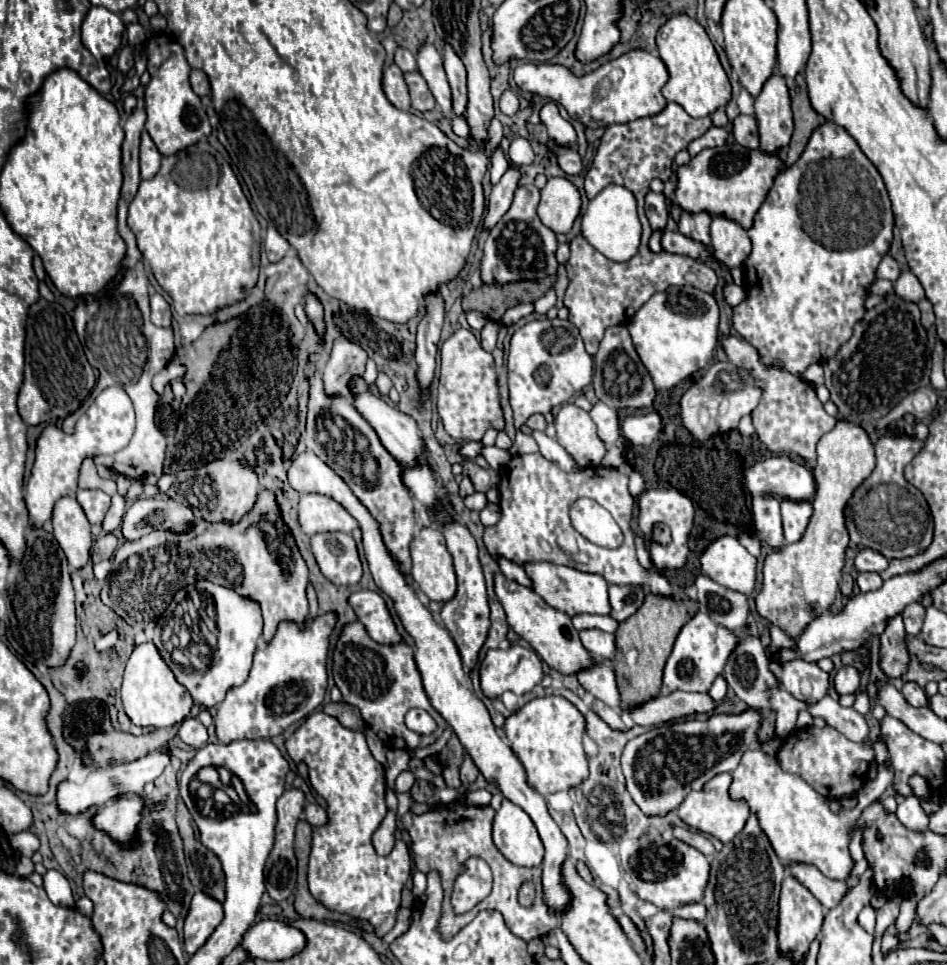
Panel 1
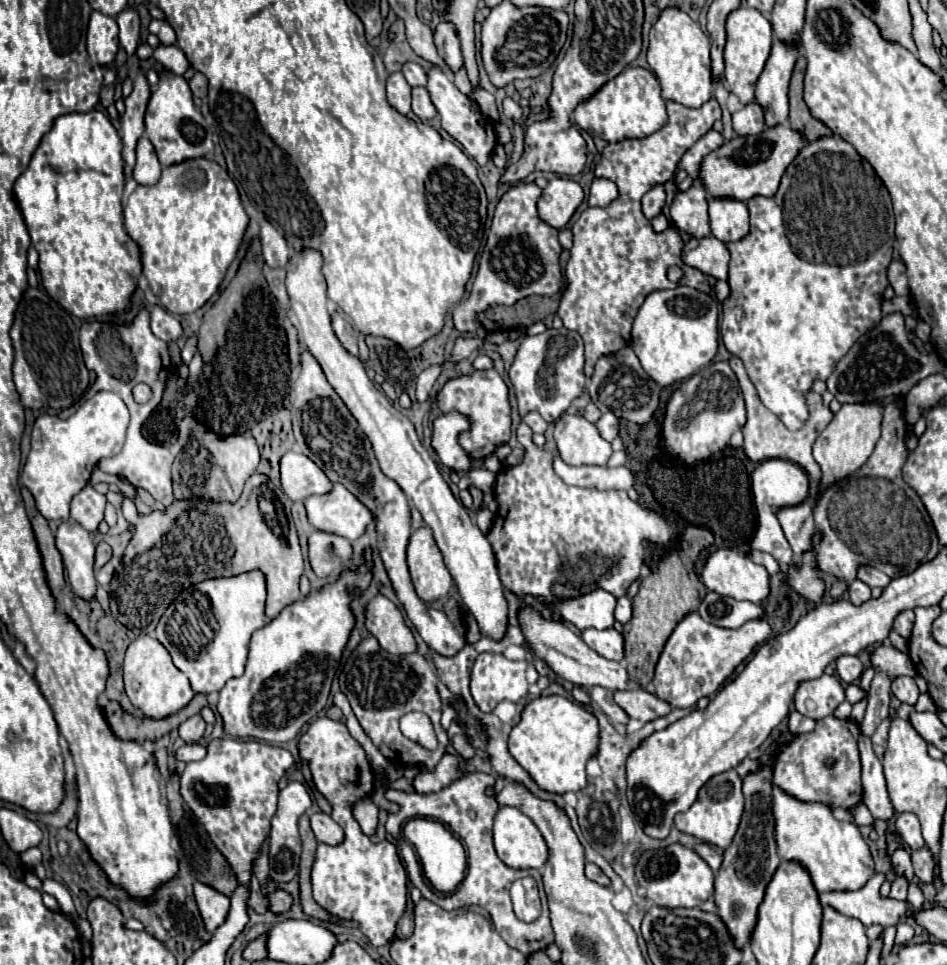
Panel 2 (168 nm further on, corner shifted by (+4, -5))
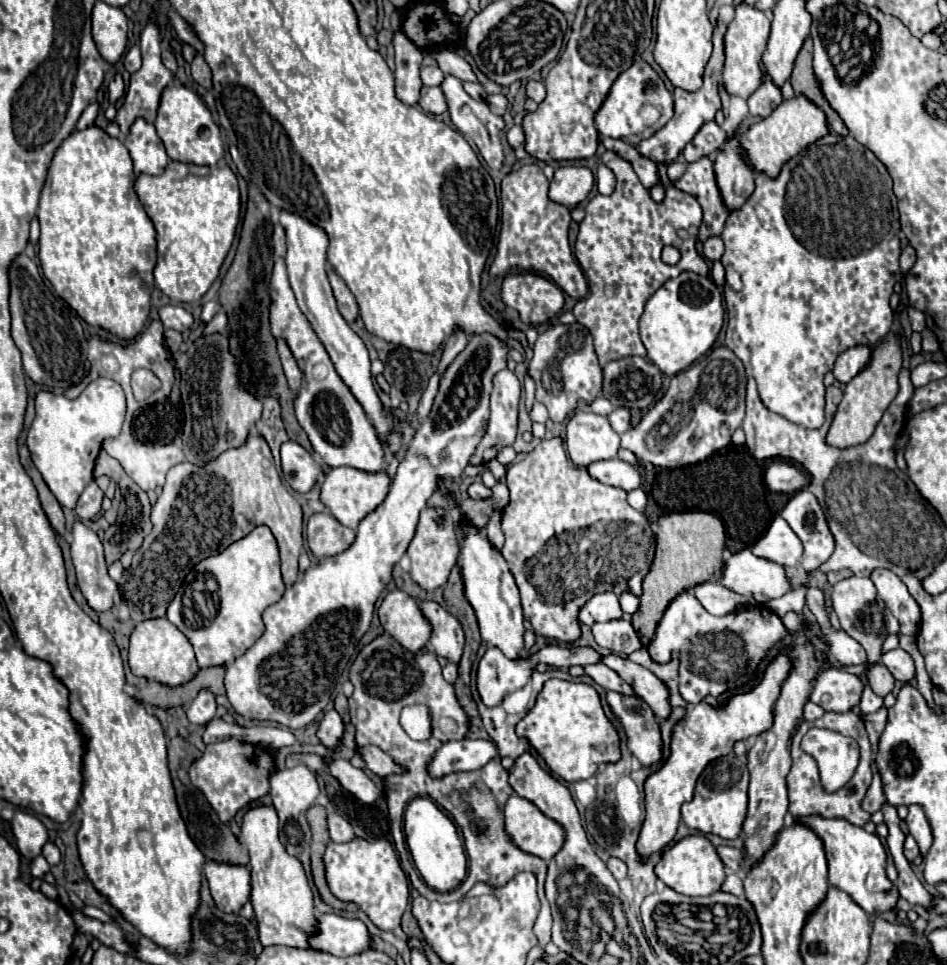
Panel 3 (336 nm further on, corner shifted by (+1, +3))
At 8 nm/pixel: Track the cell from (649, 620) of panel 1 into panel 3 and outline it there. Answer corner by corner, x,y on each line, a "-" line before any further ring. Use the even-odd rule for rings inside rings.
675,512
663,516
653,526
653,534
655,558
649,574
643,578
639,610
633,614
633,628
645,648
651,644
667,606
681,592
693,590
697,584
721,580
721,552
725,548
725,528
721,520
709,512

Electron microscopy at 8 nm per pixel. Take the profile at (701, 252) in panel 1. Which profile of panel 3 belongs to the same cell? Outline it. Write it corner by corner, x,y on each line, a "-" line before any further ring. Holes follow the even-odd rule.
711,236
703,242
703,256
711,262
717,262
721,260
723,256
723,240
719,236

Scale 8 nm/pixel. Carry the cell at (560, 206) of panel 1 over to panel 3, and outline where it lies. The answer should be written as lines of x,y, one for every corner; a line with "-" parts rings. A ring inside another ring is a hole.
561,166
551,180
549,198
561,206
575,208
593,188
593,174
585,166

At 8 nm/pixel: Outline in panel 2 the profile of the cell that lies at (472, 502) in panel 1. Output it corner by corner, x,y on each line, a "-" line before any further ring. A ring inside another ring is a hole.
484,506
478,514
476,514
476,522
478,522
478,528
484,532
484,534
488,534
490,532
490,528
492,528
492,518
494,518
494,514

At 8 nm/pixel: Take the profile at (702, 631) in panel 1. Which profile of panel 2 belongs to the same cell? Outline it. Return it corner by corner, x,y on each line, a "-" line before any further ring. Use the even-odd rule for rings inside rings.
698,612
686,614
670,634
670,638
664,644
664,650
658,658
652,688
654,694
674,708
692,708
696,706
698,698
712,696
718,692
718,688
724,684
724,680
754,652
754,648
762,646
772,634
772,628
766,620
750,620
744,626
732,630
732,628
720,628
714,626

